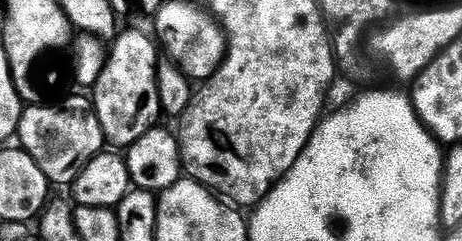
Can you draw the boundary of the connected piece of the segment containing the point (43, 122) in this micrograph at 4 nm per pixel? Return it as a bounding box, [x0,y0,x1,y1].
[16,97,107,188]

